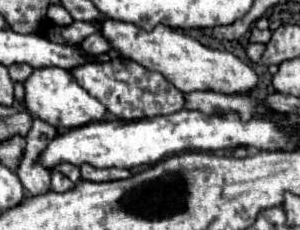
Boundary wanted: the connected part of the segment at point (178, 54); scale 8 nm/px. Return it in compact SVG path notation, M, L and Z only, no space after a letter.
M106 18L102 24L102 34L124 58L134 60L148 70L160 72L168 82L172 82L182 92L214 90L220 94L242 94L258 84L258 74L234 54L206 48L192 36L180 34L162 24L158 24L152 32L144 32L134 24Z

